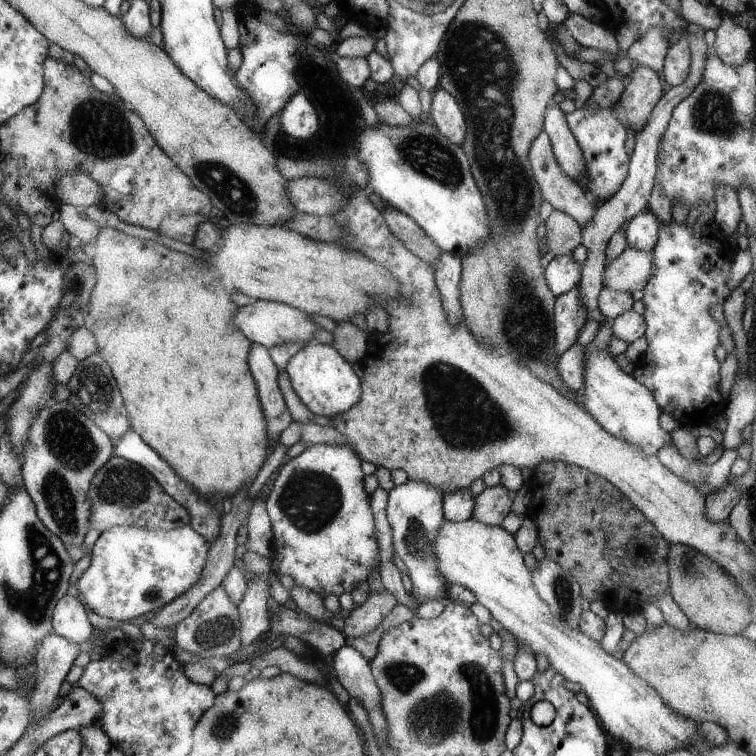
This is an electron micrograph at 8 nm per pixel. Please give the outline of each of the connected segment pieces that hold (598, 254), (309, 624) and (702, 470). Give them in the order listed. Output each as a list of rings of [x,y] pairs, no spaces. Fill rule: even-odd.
[[[694,23],[689,24],[688,40],[691,45],[693,64],[690,67],[689,75],[682,84],[672,87],[665,95],[661,96],[660,102],[654,107],[652,112],[652,118],[646,123],[646,126],[635,134],[635,147],[631,156],[629,156],[629,176],[622,183],[620,190],[614,196],[608,200],[603,201],[598,205],[597,210],[592,216],[590,222],[586,222],[586,226],[581,227],[581,244],[586,246],[588,254],[586,260],[582,263],[581,279],[579,282],[578,292],[580,292],[580,298],[582,298],[582,304],[588,312],[588,319],[593,319],[598,323],[603,323],[605,318],[600,314],[600,308],[598,308],[598,295],[600,291],[605,287],[602,284],[602,278],[604,278],[604,269],[606,263],[605,250],[608,241],[620,228],[624,228],[627,222],[634,218],[639,212],[647,209],[648,200],[650,200],[650,193],[652,187],[655,184],[655,174],[658,170],[658,144],[662,140],[662,135],[668,126],[673,108],[681,101],[684,100],[693,90],[696,85],[702,80],[704,68],[706,66],[706,56],[713,52],[713,48],[708,46],[704,39],[706,30]]]
[[[283,606],[269,620],[273,634],[296,636],[319,656],[330,656],[345,644],[342,630],[328,622],[317,622],[316,618],[295,612],[294,609]]]
[[[666,444],[666,448],[658,453],[658,460],[678,476],[682,476],[690,484],[701,490],[703,496],[708,496],[730,482],[730,466],[738,457],[738,450],[726,448],[720,459],[713,464],[705,464],[699,458],[687,460],[678,452],[674,444]]]

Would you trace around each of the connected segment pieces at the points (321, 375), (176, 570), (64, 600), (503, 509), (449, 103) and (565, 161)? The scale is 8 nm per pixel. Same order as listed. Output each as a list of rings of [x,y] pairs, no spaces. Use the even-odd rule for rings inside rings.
[[[312,342],[303,346],[286,364],[286,373],[288,374],[289,382],[292,384],[294,392],[302,401],[302,404],[318,416],[334,417],[346,412],[352,408],[354,404],[360,402],[363,383],[352,369],[352,364],[337,351],[333,345]]]
[[[118,525],[109,528],[108,531],[102,531],[99,538],[94,543],[90,555],[90,566],[88,566],[88,569],[84,571],[82,577],[76,583],[76,588],[78,588],[79,593],[82,594],[86,606],[88,606],[92,612],[98,614],[98,616],[105,616],[106,618],[112,618],[112,620],[130,620],[160,611],[162,607],[172,603],[174,599],[180,599],[190,588],[196,586],[200,582],[209,560],[209,541],[190,525],[170,530],[138,528],[134,525]]]
[[[67,593],[62,596],[53,611],[52,623],[53,633],[67,638],[72,644],[82,644],[91,638],[93,627],[78,597]]]
[[[504,484],[488,486],[476,496],[473,519],[484,524],[501,526],[502,520],[511,512],[513,495]]]
[[[439,87],[432,94],[430,116],[436,124],[438,132],[446,136],[452,144],[460,146],[466,138],[466,121],[462,109],[455,98],[442,87]]]
[[[550,104],[546,108],[544,132],[549,136],[554,156],[558,160],[562,172],[566,176],[570,176],[572,180],[578,180],[588,166],[562,108],[558,108],[554,104]]]

